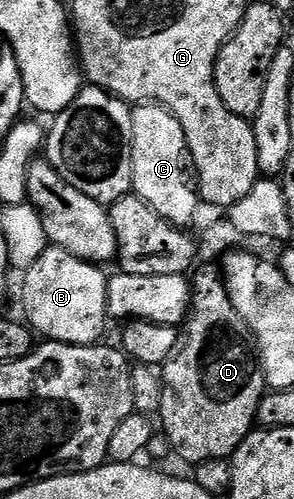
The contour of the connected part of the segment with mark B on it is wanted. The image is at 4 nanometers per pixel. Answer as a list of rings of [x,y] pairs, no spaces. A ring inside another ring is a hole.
[[[46,246],[45,251],[24,272],[25,315],[28,326],[38,336],[55,343],[74,343],[84,347],[96,344],[109,315],[107,289],[109,279],[102,268],[88,263],[61,247]]]

